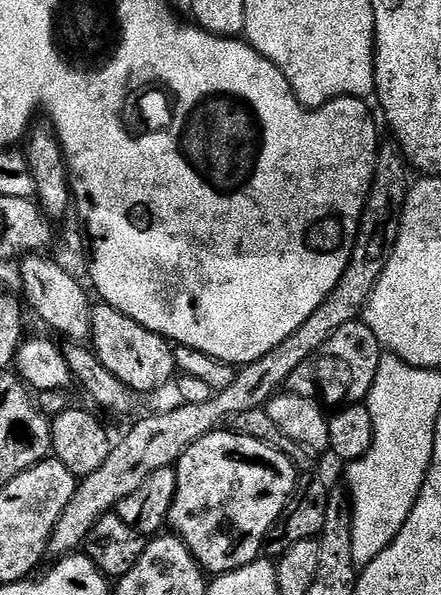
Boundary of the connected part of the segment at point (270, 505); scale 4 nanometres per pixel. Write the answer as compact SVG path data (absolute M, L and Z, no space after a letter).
M236 430L224 431L203 436L176 461L176 493L168 515L171 531L180 537L197 564L208 574L233 572L258 559L270 526L274 526L278 514L282 514L298 483L298 470L286 454L266 446L266 442L258 442L258 438L250 438Z

